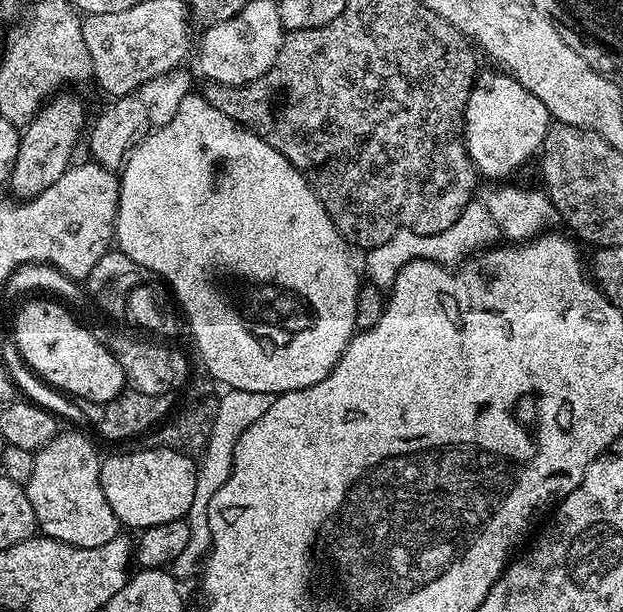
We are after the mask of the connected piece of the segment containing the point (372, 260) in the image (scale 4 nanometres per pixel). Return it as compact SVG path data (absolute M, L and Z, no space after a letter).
M474 201L464 207L463 213L455 219L455 223L450 228L443 230L441 233L431 235L420 235L418 236L418 245L411 245L404 249L402 257L397 256L397 251L393 247L394 244L388 243L383 246L375 246L368 248L365 252L365 271L363 267L363 273L368 277L366 279L374 288L385 291L392 288L395 277L401 272L402 268L410 262L412 258L429 259L433 263L440 263L441 266L452 266L464 262L470 255L476 254L481 250L487 249L494 246L500 238L501 232L497 226L495 220L489 215L487 209L483 207L482 202Z

